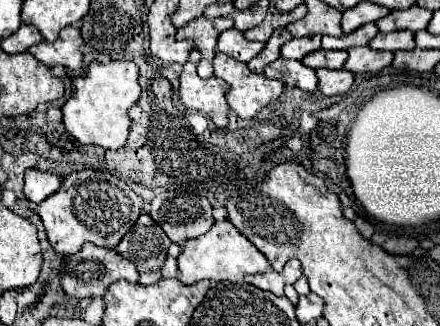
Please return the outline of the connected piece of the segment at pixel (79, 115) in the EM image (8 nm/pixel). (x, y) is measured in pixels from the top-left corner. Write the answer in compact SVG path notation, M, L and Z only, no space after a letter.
M112 60L108 64L92 62L84 76L74 78L76 94L62 106L64 128L80 144L96 144L108 150L118 150L126 144L130 118L128 108L138 102L138 66L130 60Z

